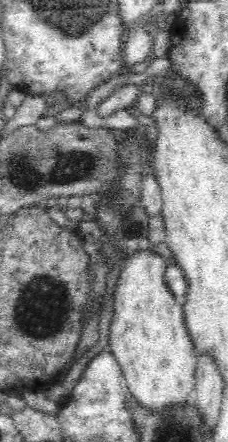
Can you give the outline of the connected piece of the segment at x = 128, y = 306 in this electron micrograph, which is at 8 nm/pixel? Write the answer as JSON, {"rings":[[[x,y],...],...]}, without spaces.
{"rings":[[[141,250],[140,252],[132,253],[131,257],[124,263],[124,268],[120,271],[120,276],[117,280],[116,289],[114,291],[113,305],[114,316],[112,317],[111,327],[109,329],[109,346],[110,351],[114,354],[114,357],[118,360],[123,373],[123,382],[129,391],[129,395],[137,398],[141,402],[145,409],[150,410],[162,410],[167,406],[174,406],[175,404],[183,404],[187,400],[193,399],[195,389],[195,373],[197,367],[197,357],[193,340],[189,336],[188,330],[186,330],[186,319],[182,306],[178,306],[176,298],[170,293],[168,285],[165,284],[165,269],[166,264],[164,259],[153,253],[152,251]]]}

